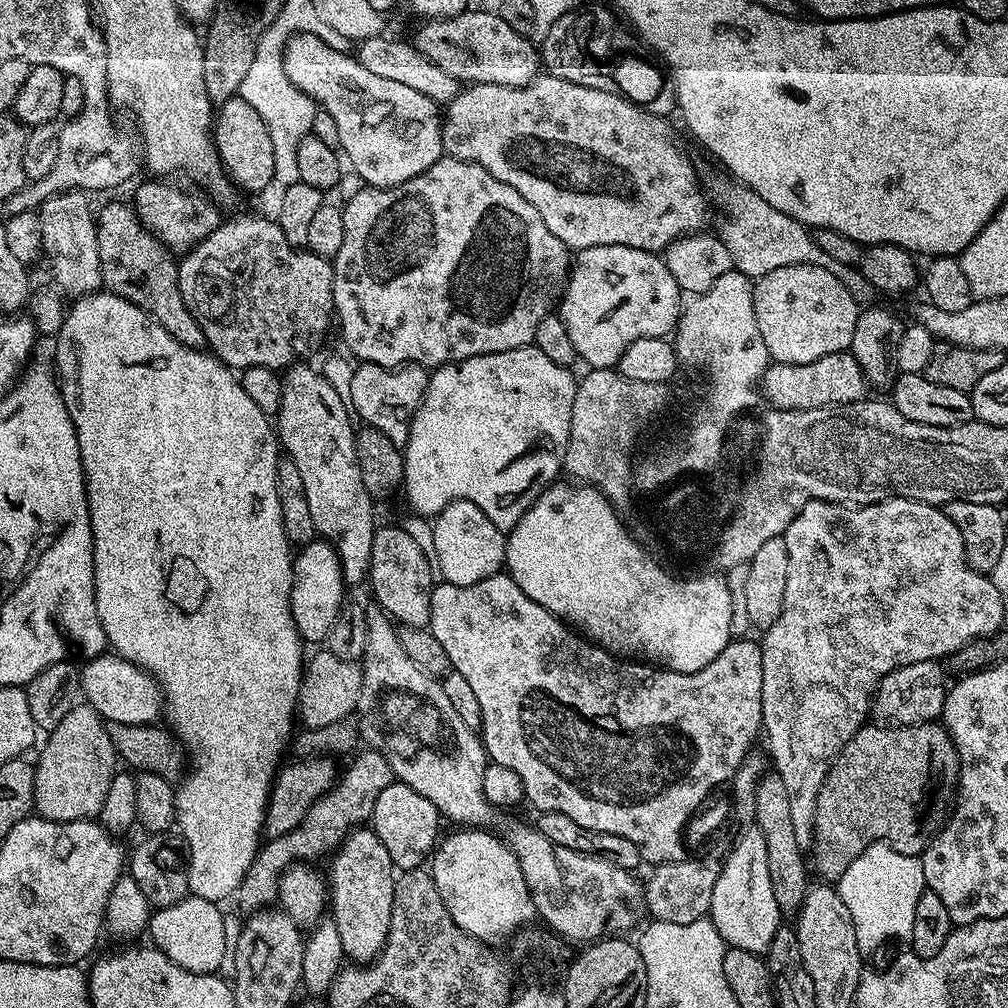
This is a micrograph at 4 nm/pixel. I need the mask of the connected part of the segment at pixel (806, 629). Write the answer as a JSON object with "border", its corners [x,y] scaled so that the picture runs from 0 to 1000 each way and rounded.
{"border":[[[889,492],[889,493],[888,493],[888,494],[886,494],[886,495],[885,495],[885,496],[876,496],[876,497],[875,497],[875,498],[871,498],[871,499],[870,499],[870,500],[854,500],[854,501],[852,501],[852,502],[842,502],[842,501],[839,501],[839,500],[824,500],[824,499],[823,499],[823,498],[819,498],[819,497],[818,497],[818,496],[803,496],[803,497],[802,497],[802,500],[801,500],[801,501],[800,501],[800,502],[796,502],[796,506],[795,506],[795,507],[794,507],[794,508],[793,508],[793,509],[792,509],[792,511],[791,511],[791,512],[790,512],[790,513],[789,513],[789,514],[788,514],[788,518],[784,518],[784,522],[783,522],[783,523],[782,523],[782,524],[781,524],[781,525],[780,525],[780,526],[779,526],[779,528],[778,528],[778,530],[777,530],[777,533],[778,533],[778,537],[779,537],[779,538],[780,538],[780,554],[781,554],[781,555],[782,555],[782,561],[781,561],[781,562],[780,562],[780,589],[779,589],[779,590],[778,590],[778,596],[777,596],[777,597],[776,597],[776,609],[772,609],[772,617],[768,617],[768,621],[764,621],[764,622],[763,622],[763,623],[762,623],[762,624],[761,624],[761,625],[760,625],[760,626],[759,626],[759,627],[758,627],[758,628],[757,628],[757,631],[758,631],[758,635],[757,635],[757,634],[755,634],[755,635],[754,635],[754,636],[753,636],[753,640],[754,640],[754,644],[755,644],[755,645],[756,645],[756,712],[757,712],[757,713],[758,713],[758,716],[757,716],[757,719],[756,719],[756,726],[757,726],[757,729],[758,729],[758,730],[759,730],[759,731],[760,731],[760,730],[761,730],[761,729],[762,729],[762,746],[763,746],[763,747],[762,747],[762,746],[761,746],[761,749],[762,749],[762,750],[763,750],[763,751],[764,751],[764,754],[765,754],[765,750],[764,750],[764,749],[766,749],[766,754],[767,754],[767,756],[768,756],[768,757],[770,757],[770,758],[767,758],[767,759],[768,759],[768,765],[769,765],[769,766],[770,766],[770,767],[772,767],[772,769],[773,769],[773,770],[774,770],[774,771],[775,771],[775,772],[776,772],[776,776],[777,776],[777,778],[778,778],[778,779],[779,779],[779,780],[780,780],[780,788],[781,788],[781,790],[782,790],[782,791],[784,791],[784,815],[788,815],[788,827],[789,827],[789,829],[791,829],[791,830],[792,830],[792,835],[793,835],[793,836],[794,836],[794,837],[795,837],[795,838],[796,838],[796,839],[802,839],[802,838],[805,838],[805,835],[806,835],[806,816],[807,816],[807,815],[808,815],[808,808],[809,808],[809,807],[810,807],[810,797],[811,797],[811,796],[812,796],[812,788],[813,788],[813,787],[813,787],[813,782],[814,782],[814,781],[815,781],[815,780],[816,780],[816,779],[817,779],[817,772],[818,772],[818,770],[820,770],[820,769],[821,769],[821,761],[823,761],[823,759],[824,759],[824,758],[825,758],[825,755],[826,755],[826,754],[828,754],[828,752],[829,752],[829,750],[830,750],[830,748],[832,748],[832,746],[833,746],[833,745],[834,745],[834,744],[835,744],[835,743],[837,743],[837,741],[838,741],[838,740],[839,740],[839,736],[843,736],[843,732],[847,732],[847,728],[848,728],[848,727],[849,727],[849,726],[850,726],[850,724],[852,724],[852,723],[853,723],[853,722],[855,722],[855,721],[857,721],[857,719],[858,719],[858,717],[859,717],[859,715],[860,715],[860,714],[861,714],[861,713],[862,713],[862,710],[863,710],[863,703],[864,703],[864,702],[865,702],[865,701],[866,701],[866,698],[867,698],[867,688],[868,688],[868,685],[869,685],[869,682],[870,682],[870,681],[871,681],[871,680],[873,680],[873,675],[874,675],[874,674],[875,674],[875,672],[877,672],[877,671],[878,671],[878,670],[879,670],[879,669],[883,669],[883,668],[884,668],[884,667],[885,667],[885,666],[887,666],[887,664],[889,664],[889,663],[894,663],[894,662],[895,662],[895,661],[903,661],[903,660],[904,660],[904,659],[906,659],[906,658],[907,658],[907,657],[919,657],[919,656],[920,656],[920,655],[928,655],[928,656],[932,656],[932,655],[933,655],[933,654],[934,654],[934,652],[933,652],[933,651],[937,651],[937,653],[940,653],[940,652],[943,652],[943,650],[944,650],[944,648],[946,648],[946,647],[949,647],[949,646],[950,646],[950,645],[951,645],[951,643],[956,643],[956,642],[957,642],[957,641],[958,641],[958,640],[960,640],[960,639],[961,639],[961,638],[962,638],[962,637],[963,637],[963,636],[964,636],[964,635],[975,635],[975,634],[977,634],[977,633],[983,633],[983,632],[985,632],[985,631],[987,631],[987,630],[988,630],[988,628],[989,628],[989,627],[991,627],[991,626],[993,626],[993,624],[995,624],[995,623],[996,623],[996,622],[997,622],[997,619],[996,619],[996,607],[998,607],[998,601],[997,601],[997,599],[996,599],[996,598],[995,598],[995,597],[994,597],[994,589],[993,589],[993,588],[992,588],[992,586],[991,586],[991,585],[990,585],[990,581],[989,581],[989,580],[988,580],[988,576],[987,576],[987,574],[985,574],[985,572],[984,572],[984,571],[983,571],[983,570],[980,570],[980,569],[977,569],[977,568],[974,568],[974,567],[971,567],[971,566],[970,566],[970,565],[966,565],[966,564],[965,564],[965,563],[963,563],[963,562],[962,562],[962,561],[960,561],[960,555],[959,555],[959,554],[958,554],[958,550],[957,550],[957,549],[956,549],[956,539],[955,539],[955,538],[954,538],[954,530],[953,530],[953,529],[952,529],[952,527],[951,527],[951,526],[950,526],[950,522],[946,522],[946,518],[942,518],[942,514],[941,514],[941,513],[940,513],[940,512],[939,512],[939,511],[938,511],[938,509],[937,509],[937,505],[936,505],[936,503],[933,503],[933,502],[930,502],[930,501],[927,501],[927,500],[917,500],[917,499],[915,499],[915,498],[914,498],[914,496],[900,496],[900,495],[899,495],[899,494],[895,494],[895,493],[894,493],[894,492]]]}

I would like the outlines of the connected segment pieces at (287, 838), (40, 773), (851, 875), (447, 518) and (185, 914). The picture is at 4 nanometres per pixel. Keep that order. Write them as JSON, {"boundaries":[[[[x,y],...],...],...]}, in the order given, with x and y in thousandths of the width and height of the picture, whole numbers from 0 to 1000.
{"boundaries":[[[[361,744],[342,766],[340,763],[329,783],[317,790],[312,800],[308,800],[308,804],[304,804],[304,812],[300,812],[295,821],[279,829],[269,830],[255,844],[252,855],[248,863],[244,863],[236,882],[239,895],[246,903],[262,903],[273,898],[276,893],[274,884],[284,862],[292,855],[313,855],[316,849],[324,850],[332,846],[349,824],[368,814],[375,788],[379,788],[379,784],[390,777],[389,761],[383,751],[378,746]]],[[[86,696],[76,698],[53,726],[47,727],[44,743],[40,746],[40,755],[35,755],[36,771],[34,772],[34,802],[47,813],[58,815],[73,815],[74,813],[90,813],[98,811],[101,796],[105,796],[105,784],[109,784],[109,776],[117,765],[117,751],[109,736],[107,719]]],[[[874,835],[859,839],[831,874],[831,884],[843,911],[847,915],[847,931],[851,931],[851,942],[861,946],[876,938],[880,933],[897,933],[907,923],[907,899],[919,884],[917,864],[908,849],[891,847],[884,836]]],[[[451,496],[440,503],[428,517],[427,527],[431,534],[432,563],[438,570],[439,578],[450,581],[470,581],[470,577],[478,577],[482,573],[493,570],[501,563],[500,541],[501,529],[490,522],[474,502],[465,496]]],[[[188,888],[181,895],[174,896],[173,899],[167,899],[154,902],[150,906],[147,918],[147,928],[149,927],[150,936],[171,954],[177,955],[182,961],[188,962],[189,965],[215,965],[220,955],[224,943],[224,930],[222,930],[222,908],[221,902],[213,894],[196,891]]]]}

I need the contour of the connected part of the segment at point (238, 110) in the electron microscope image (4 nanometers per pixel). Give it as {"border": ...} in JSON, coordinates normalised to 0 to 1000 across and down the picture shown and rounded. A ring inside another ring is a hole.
{"border":[[[237,93],[229,95],[213,108],[212,138],[221,170],[231,180],[239,179],[250,190],[258,190],[266,182],[271,182],[274,170],[268,129],[264,129],[264,121],[256,117],[256,109],[252,109],[252,105],[248,105],[248,101],[241,99]]]}

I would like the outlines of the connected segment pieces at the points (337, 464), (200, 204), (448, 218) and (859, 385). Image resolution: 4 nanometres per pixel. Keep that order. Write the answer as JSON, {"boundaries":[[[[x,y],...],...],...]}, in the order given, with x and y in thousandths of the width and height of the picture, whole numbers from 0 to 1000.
{"boundaries":[[[[295,359],[281,370],[280,399],[278,408],[272,414],[272,425],[276,430],[276,439],[285,455],[290,456],[292,462],[296,462],[300,486],[304,486],[304,499],[308,501],[308,514],[312,514],[314,529],[329,540],[335,550],[342,580],[360,580],[365,573],[369,535],[375,520],[374,517],[369,517],[371,495],[360,481],[359,466],[356,465],[356,456],[353,453],[354,430],[351,425],[349,427],[350,414],[342,394],[337,393],[335,387],[327,383],[327,379],[323,379],[320,368],[316,364],[309,365],[302,360],[306,359]]],[[[163,177],[146,178],[136,185],[135,191],[129,197],[130,205],[135,207],[135,214],[143,227],[158,236],[173,252],[182,252],[196,244],[200,236],[204,236],[218,223],[220,211],[205,193],[197,189],[186,190],[175,183],[166,183],[168,180]]],[[[443,153],[437,156],[431,165],[427,165],[411,175],[386,187],[362,185],[351,196],[340,203],[343,233],[339,235],[339,248],[329,258],[329,304],[332,316],[337,321],[337,333],[354,358],[363,361],[374,361],[380,365],[395,365],[398,361],[420,361],[426,367],[432,367],[438,361],[449,361],[462,355],[494,351],[511,345],[523,345],[530,338],[534,327],[534,319],[542,315],[555,303],[560,287],[563,285],[565,269],[565,248],[550,232],[546,232],[542,220],[538,220],[538,212],[514,192],[502,181],[494,181],[490,173],[486,173],[478,165],[468,159],[455,159]]],[[[840,347],[812,355],[808,359],[800,359],[799,362],[763,360],[756,378],[756,393],[759,398],[763,397],[761,400],[767,405],[799,409],[809,405],[823,405],[826,401],[846,401],[849,397],[858,396],[860,389],[857,388],[862,388],[862,385],[863,382],[857,373],[855,363],[851,363],[851,359],[845,354],[844,348]]]]}

